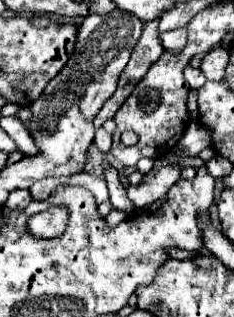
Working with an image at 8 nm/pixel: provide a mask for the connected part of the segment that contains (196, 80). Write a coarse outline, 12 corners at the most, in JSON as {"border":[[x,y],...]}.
{"border":[[192,66],[184,68],[184,76],[192,88],[206,82],[204,74]]}

